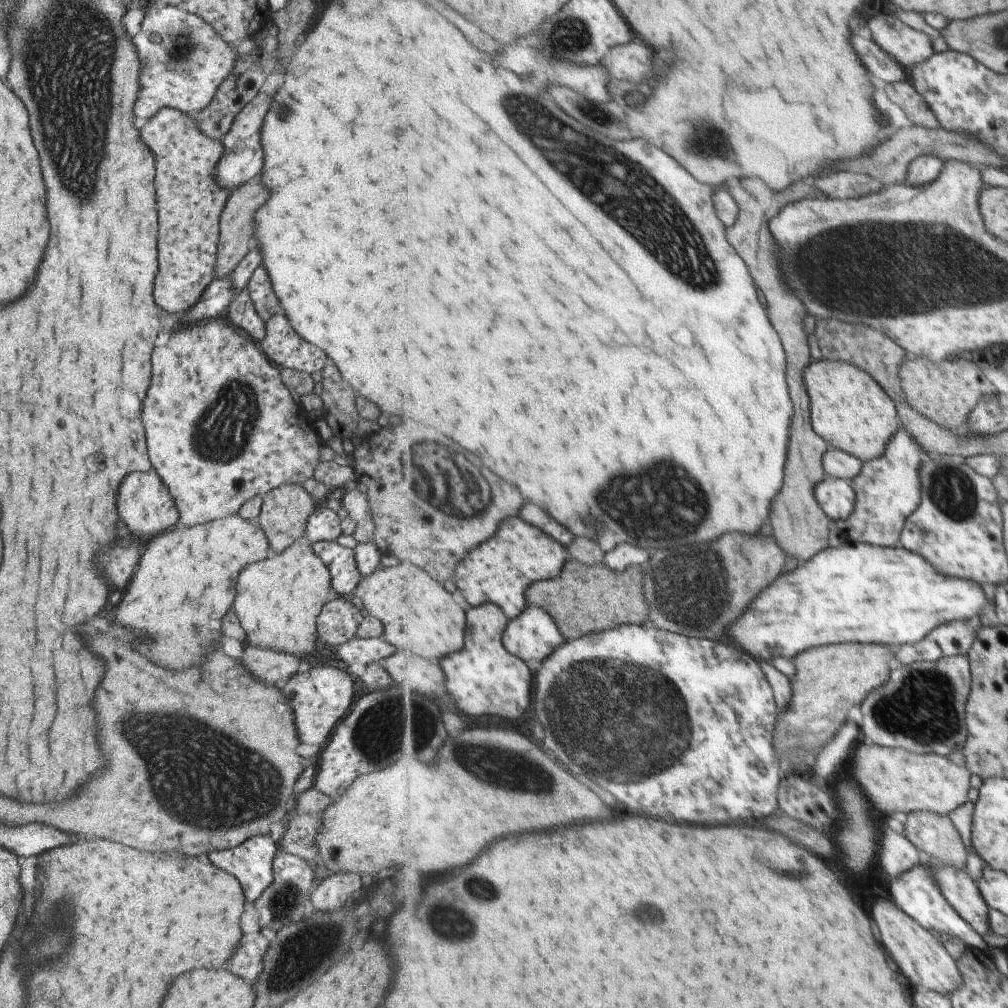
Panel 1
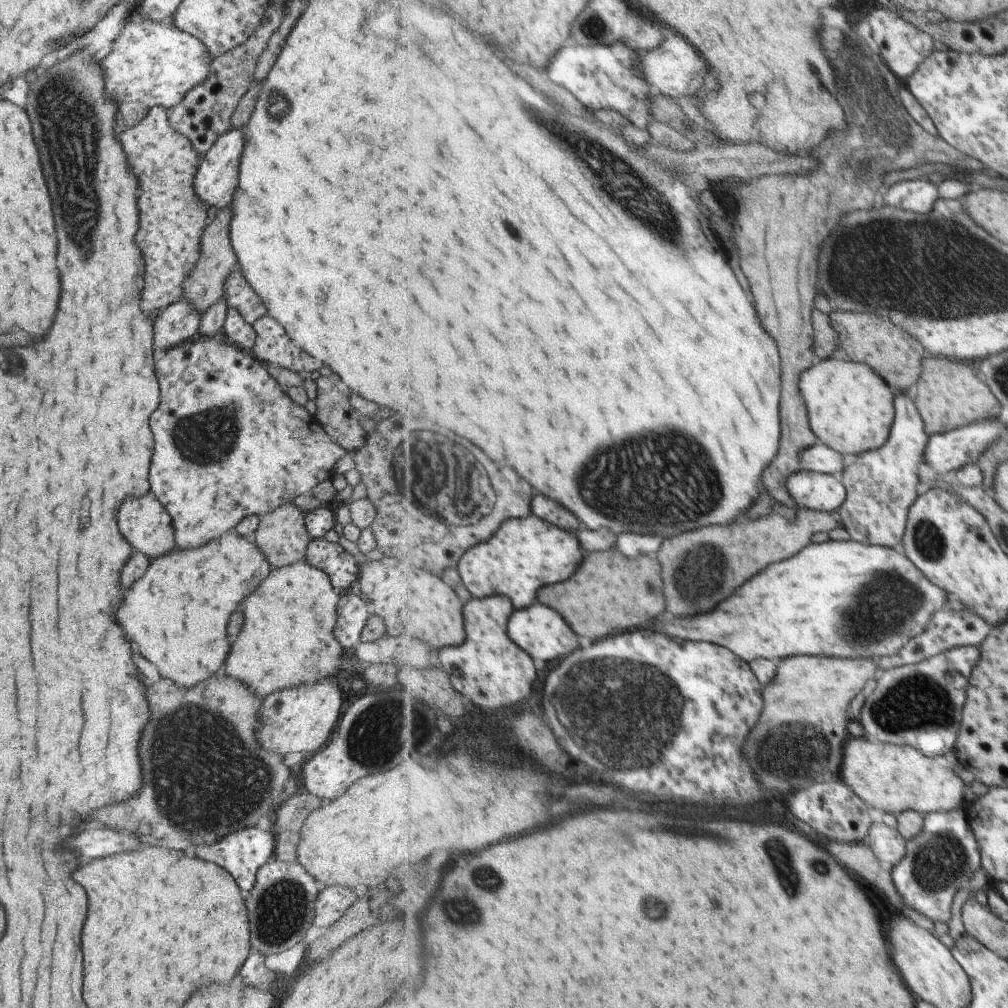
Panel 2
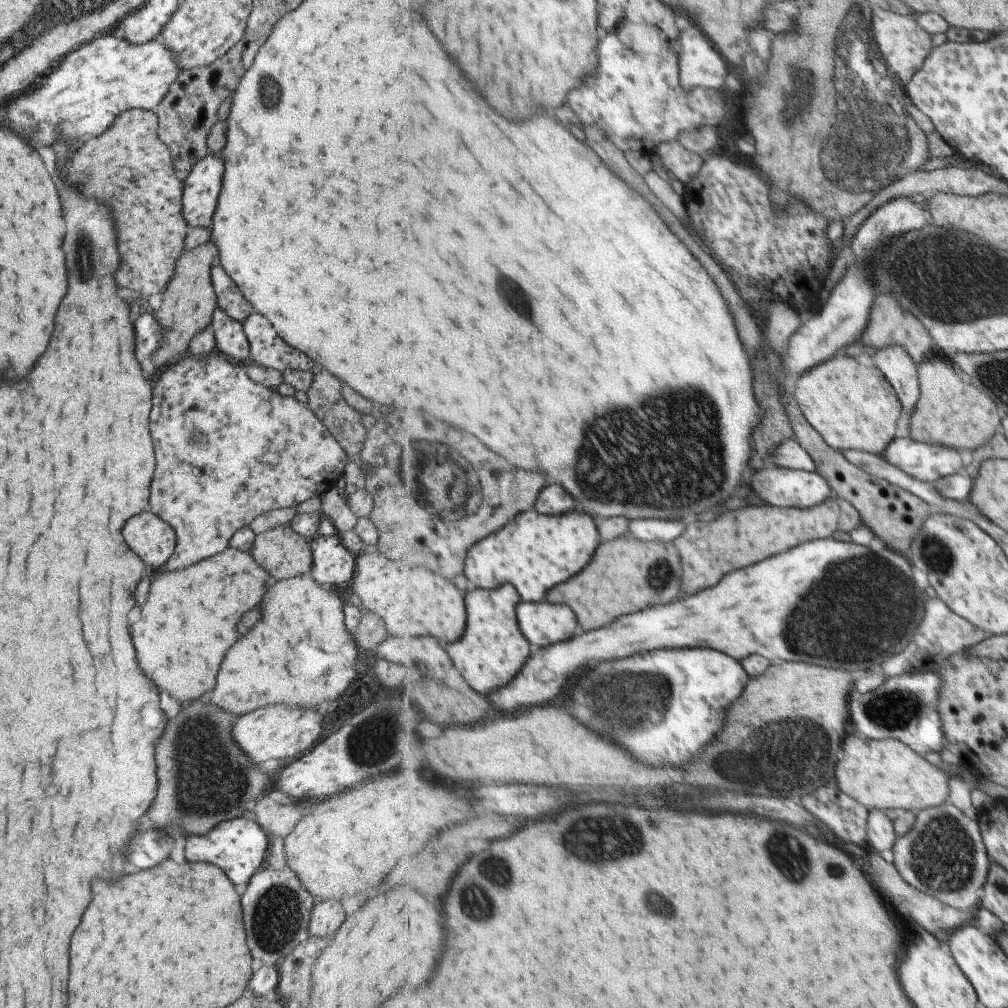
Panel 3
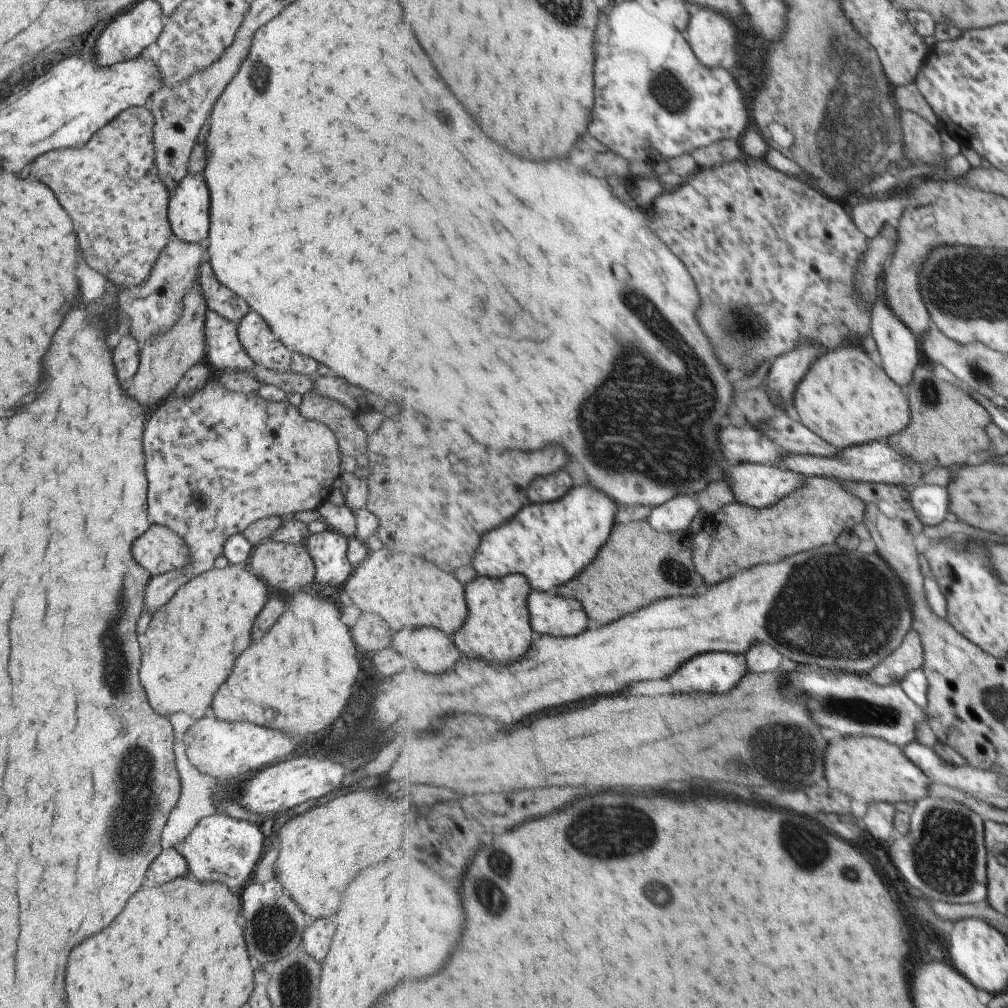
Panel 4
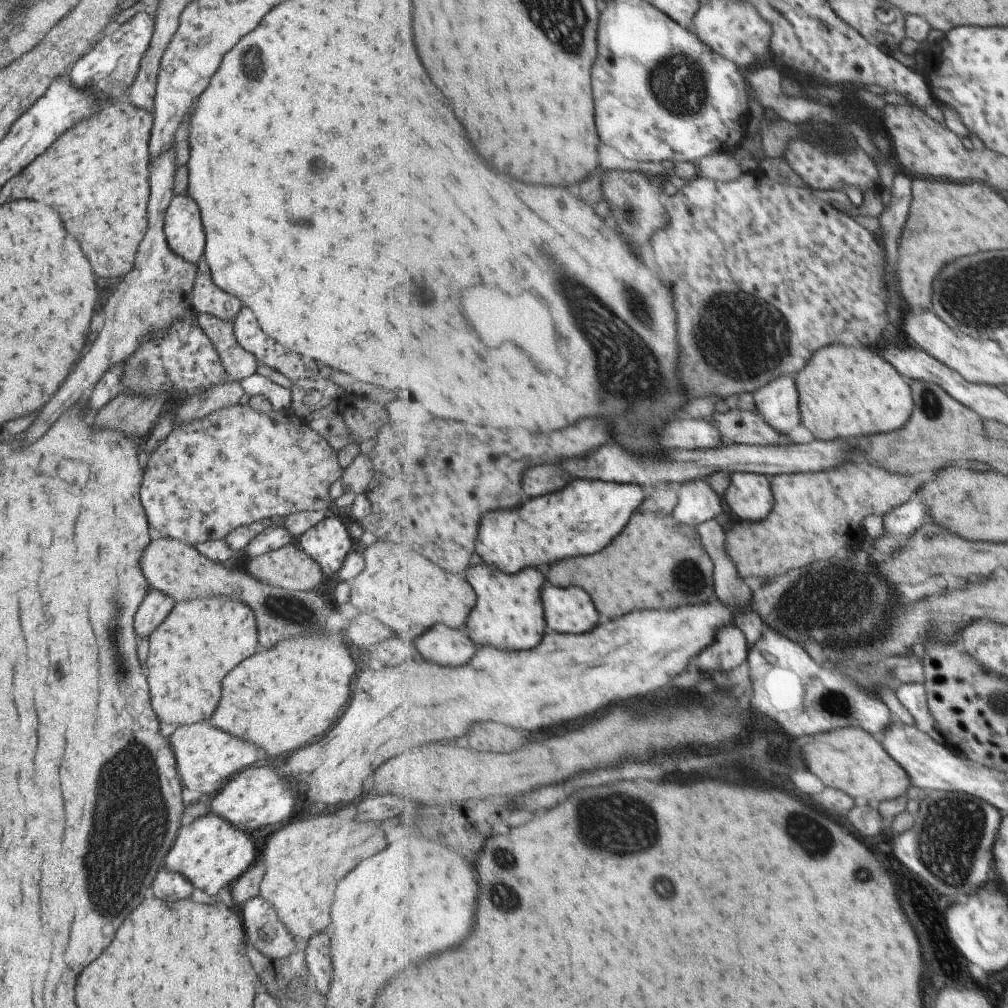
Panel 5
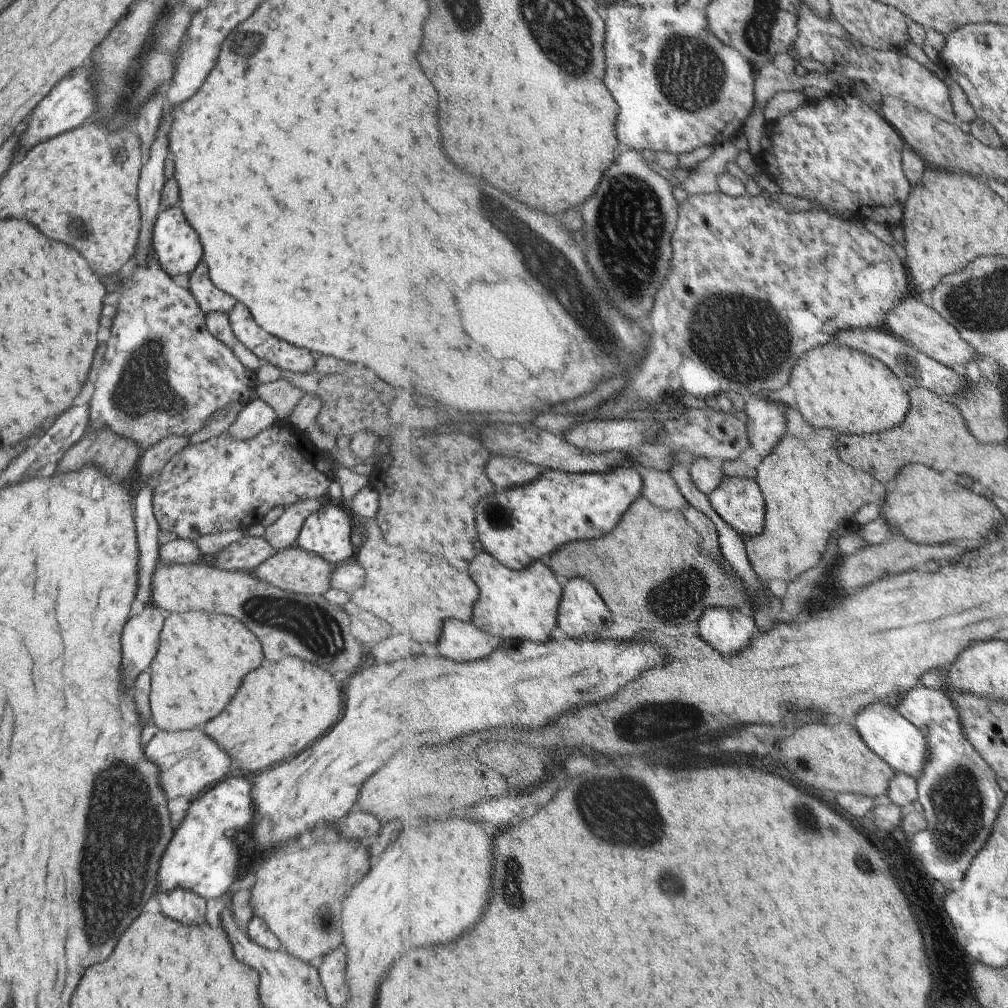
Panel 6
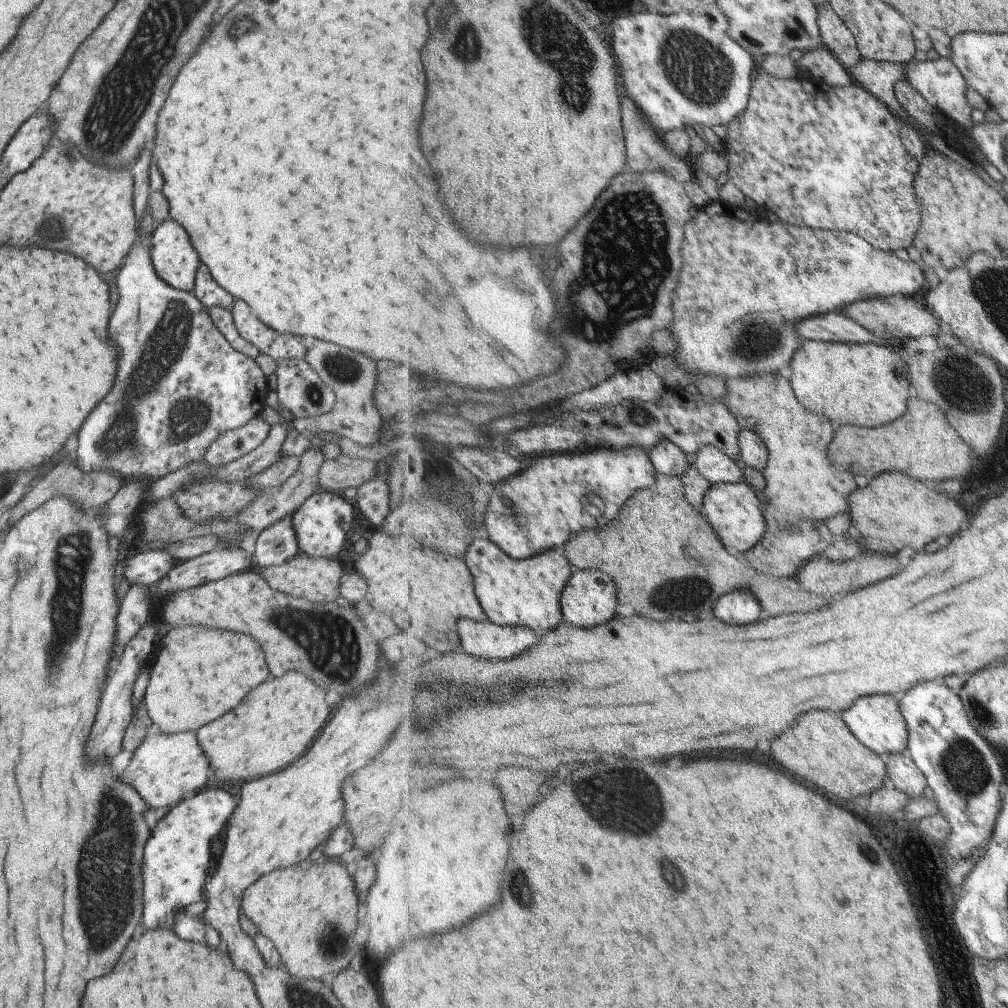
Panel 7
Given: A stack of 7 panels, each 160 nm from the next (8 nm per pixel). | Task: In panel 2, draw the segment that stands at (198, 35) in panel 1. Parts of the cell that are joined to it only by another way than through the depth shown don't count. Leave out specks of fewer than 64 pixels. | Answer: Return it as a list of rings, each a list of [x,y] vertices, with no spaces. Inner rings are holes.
[[[132,14],[112,41],[109,53],[99,61],[102,97],[108,101],[114,99],[117,126],[129,128],[137,124],[151,107],[167,111],[180,103],[185,92],[206,77],[212,58],[196,36],[179,30],[170,19],[147,21],[139,14]]]

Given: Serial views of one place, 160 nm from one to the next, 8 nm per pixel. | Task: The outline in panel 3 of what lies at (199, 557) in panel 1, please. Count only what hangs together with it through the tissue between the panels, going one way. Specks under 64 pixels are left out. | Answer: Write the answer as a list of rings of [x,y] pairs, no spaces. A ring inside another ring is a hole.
[[[231,548],[222,550],[217,556],[207,558],[205,562],[201,560],[199,564],[185,568],[183,572],[157,576],[149,588],[147,604],[143,604],[143,616],[139,616],[135,632],[131,632],[141,672],[151,680],[151,684],[157,690],[165,690],[175,700],[193,700],[209,692],[215,684],[215,674],[219,670],[225,652],[237,640],[235,624],[247,610],[259,606],[271,581],[268,572],[264,571],[249,554]]]

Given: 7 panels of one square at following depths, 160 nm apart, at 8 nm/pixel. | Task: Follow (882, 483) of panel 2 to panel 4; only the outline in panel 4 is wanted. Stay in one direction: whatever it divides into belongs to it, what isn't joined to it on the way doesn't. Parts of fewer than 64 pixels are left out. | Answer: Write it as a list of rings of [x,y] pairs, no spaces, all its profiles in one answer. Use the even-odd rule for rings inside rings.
[[[885,276],[878,281],[878,297],[873,308],[873,338],[878,346],[878,362],[882,368],[902,386],[907,392],[908,385],[914,380],[915,370],[919,364],[918,336],[913,333],[900,319],[898,319],[886,301]]]

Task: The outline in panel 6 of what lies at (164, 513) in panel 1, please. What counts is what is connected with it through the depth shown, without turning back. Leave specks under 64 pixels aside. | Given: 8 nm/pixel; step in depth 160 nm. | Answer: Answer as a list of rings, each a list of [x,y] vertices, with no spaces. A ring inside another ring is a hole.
[[[157,560],[150,578],[150,604],[159,607],[164,614],[181,614],[189,611],[203,611],[215,615],[231,616],[239,620],[247,630],[251,630],[263,646],[263,654],[271,662],[279,662],[285,656],[295,656],[319,668],[327,668],[329,674],[351,674],[361,658],[361,642],[357,642],[349,634],[349,620],[347,614],[329,604],[323,595],[300,595],[290,593],[276,586],[257,580],[253,573],[248,571],[222,571],[207,564],[180,564],[165,565]]]

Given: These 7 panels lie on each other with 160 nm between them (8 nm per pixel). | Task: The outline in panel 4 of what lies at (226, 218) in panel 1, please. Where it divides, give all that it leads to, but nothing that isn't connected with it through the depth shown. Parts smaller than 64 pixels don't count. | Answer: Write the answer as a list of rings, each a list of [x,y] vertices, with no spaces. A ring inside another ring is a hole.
[[[193,280],[191,290],[181,298],[181,316],[177,322],[161,336],[151,336],[139,350],[139,366],[135,376],[131,376],[131,384],[125,388],[125,392],[133,398],[139,400],[141,408],[153,408],[157,403],[161,403],[167,396],[172,395],[174,387],[181,381],[183,374],[202,359],[205,347],[205,334],[203,334],[203,324],[205,322],[205,312],[207,304],[203,300],[201,288],[197,280]]]

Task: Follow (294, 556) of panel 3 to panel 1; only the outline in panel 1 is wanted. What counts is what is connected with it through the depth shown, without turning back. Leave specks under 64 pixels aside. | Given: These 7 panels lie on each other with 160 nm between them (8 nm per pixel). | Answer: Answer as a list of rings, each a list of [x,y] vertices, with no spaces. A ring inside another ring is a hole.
[[[281,484],[275,490],[263,494],[261,507],[256,519],[256,526],[263,532],[267,538],[268,547],[271,552],[283,552],[289,544],[295,540],[305,541],[304,527],[307,516],[313,512],[315,505],[309,492],[305,492],[303,484]]]

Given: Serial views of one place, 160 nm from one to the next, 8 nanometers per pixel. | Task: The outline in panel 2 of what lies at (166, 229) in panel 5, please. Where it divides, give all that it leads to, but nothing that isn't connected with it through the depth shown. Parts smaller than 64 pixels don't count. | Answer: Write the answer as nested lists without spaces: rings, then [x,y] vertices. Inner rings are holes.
[[[229,128],[218,136],[204,156],[199,158],[194,172],[192,191],[195,198],[203,202],[205,207],[215,209],[217,212],[227,207],[237,184],[238,160],[243,148],[242,128]]]

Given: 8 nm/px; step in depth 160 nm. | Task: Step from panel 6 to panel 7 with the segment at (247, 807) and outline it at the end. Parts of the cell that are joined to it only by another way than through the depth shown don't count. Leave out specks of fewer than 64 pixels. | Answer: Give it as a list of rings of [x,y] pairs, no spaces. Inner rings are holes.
[[[207,785],[186,797],[160,818],[150,830],[142,854],[141,924],[143,928],[171,926],[174,914],[202,900],[202,888],[215,866],[209,836],[223,830],[235,804],[225,790]]]

